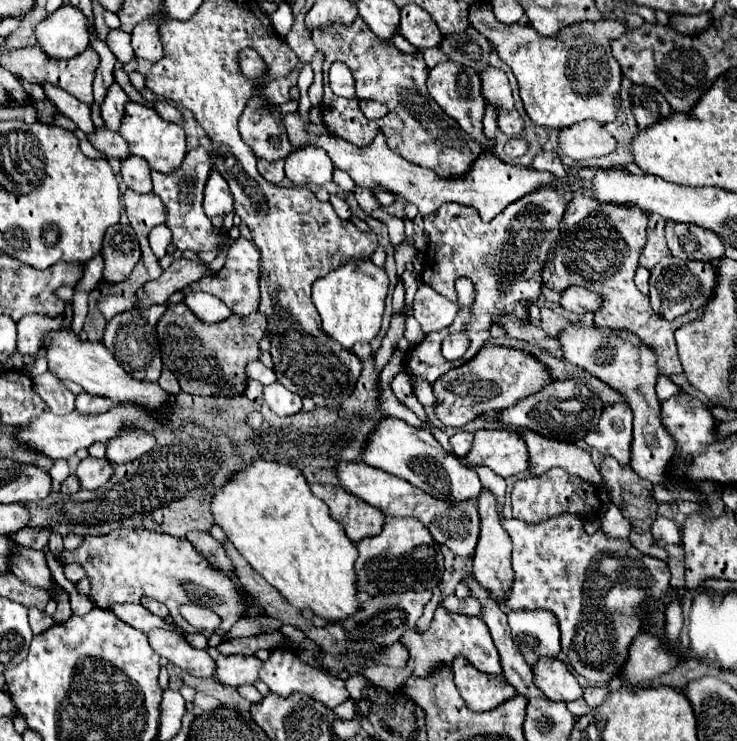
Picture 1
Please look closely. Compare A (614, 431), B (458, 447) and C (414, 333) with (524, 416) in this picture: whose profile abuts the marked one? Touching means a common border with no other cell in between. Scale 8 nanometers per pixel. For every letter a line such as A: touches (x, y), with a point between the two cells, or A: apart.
A: touches (596, 424)
B: apart
C: apart

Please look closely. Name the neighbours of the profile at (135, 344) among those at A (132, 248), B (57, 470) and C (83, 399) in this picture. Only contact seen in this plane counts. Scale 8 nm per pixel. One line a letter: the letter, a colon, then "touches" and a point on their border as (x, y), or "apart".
A: apart
B: apart
C: apart

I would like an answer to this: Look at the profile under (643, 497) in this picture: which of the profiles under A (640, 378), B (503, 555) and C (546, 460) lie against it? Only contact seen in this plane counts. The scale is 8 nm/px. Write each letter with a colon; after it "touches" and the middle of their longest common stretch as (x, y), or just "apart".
A: touches (640, 476)
B: apart
C: touches (601, 476)

